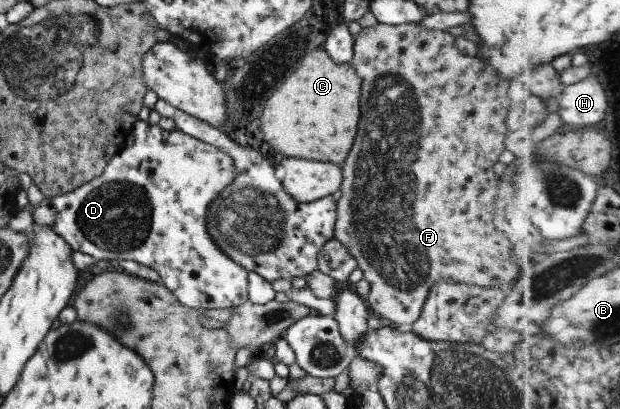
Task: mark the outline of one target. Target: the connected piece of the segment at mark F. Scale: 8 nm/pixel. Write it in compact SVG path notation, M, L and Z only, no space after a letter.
M377 23L375 26L361 28L358 35L353 37L353 55L349 64L361 80L360 114L352 148L340 164L341 183L334 199L336 218L333 238L347 248L357 262L357 268L362 271L363 279L369 284L368 294L364 298L370 313L385 318L395 327L412 325L417 320L428 298L429 288L436 281L446 279L459 285L496 286L514 281L512 278L517 276L520 267L511 253L513 227L504 220L501 204L504 182L499 173L502 161L511 152L515 141L507 130L505 118L516 90L508 80L496 75L483 60L461 54L453 45L455 37L447 33L447 29L424 28L417 23Z

